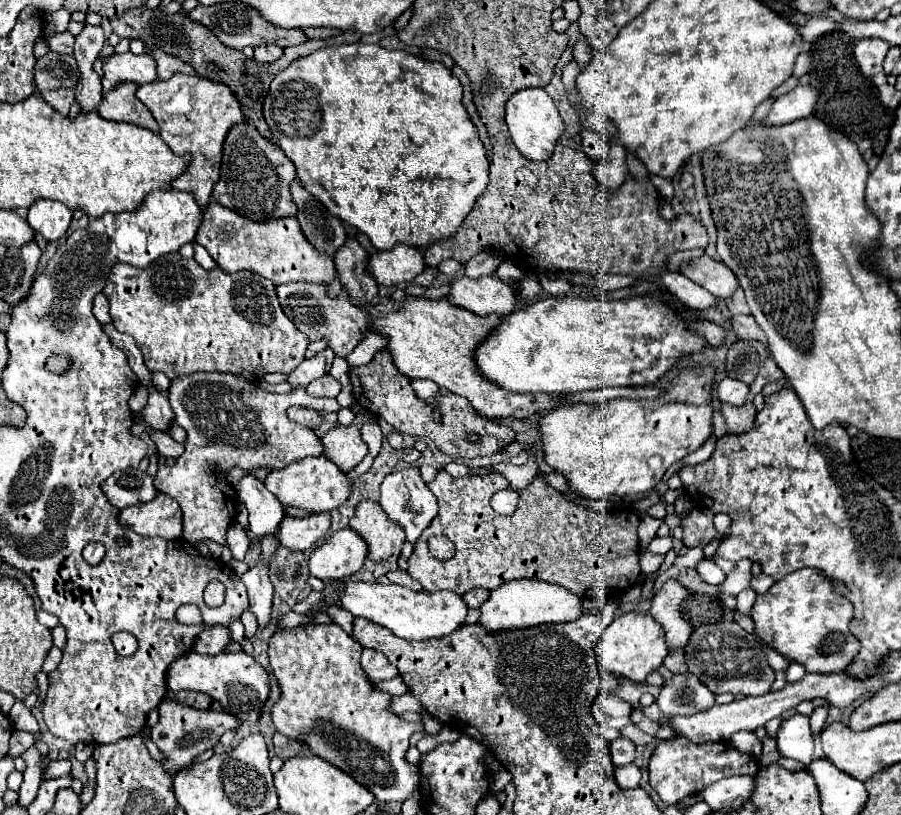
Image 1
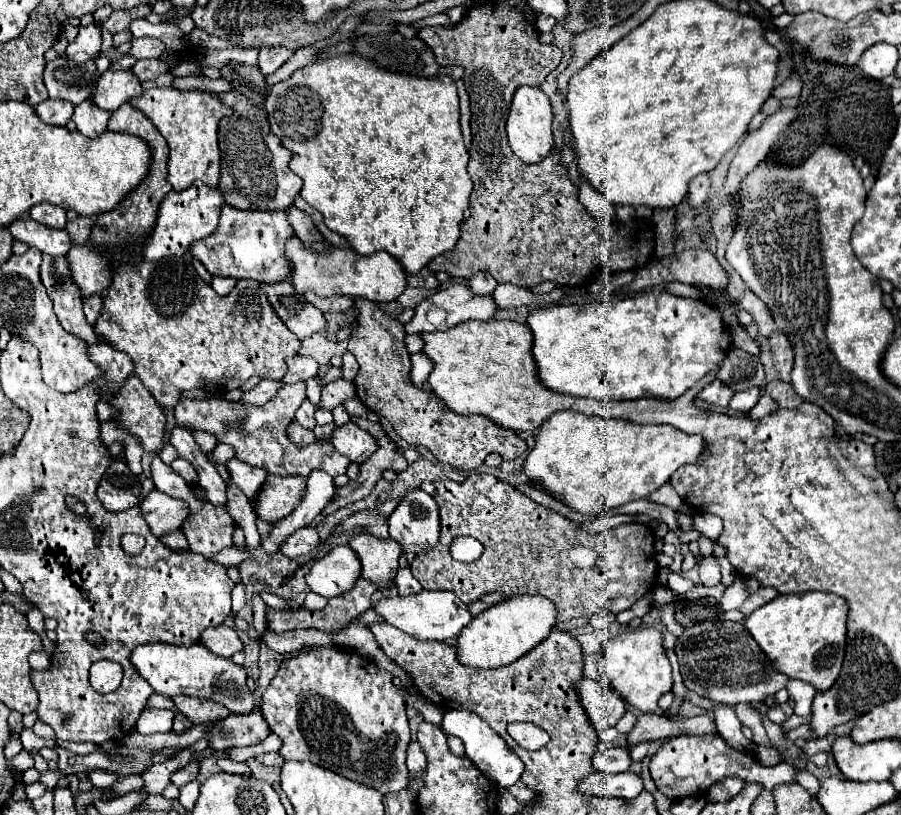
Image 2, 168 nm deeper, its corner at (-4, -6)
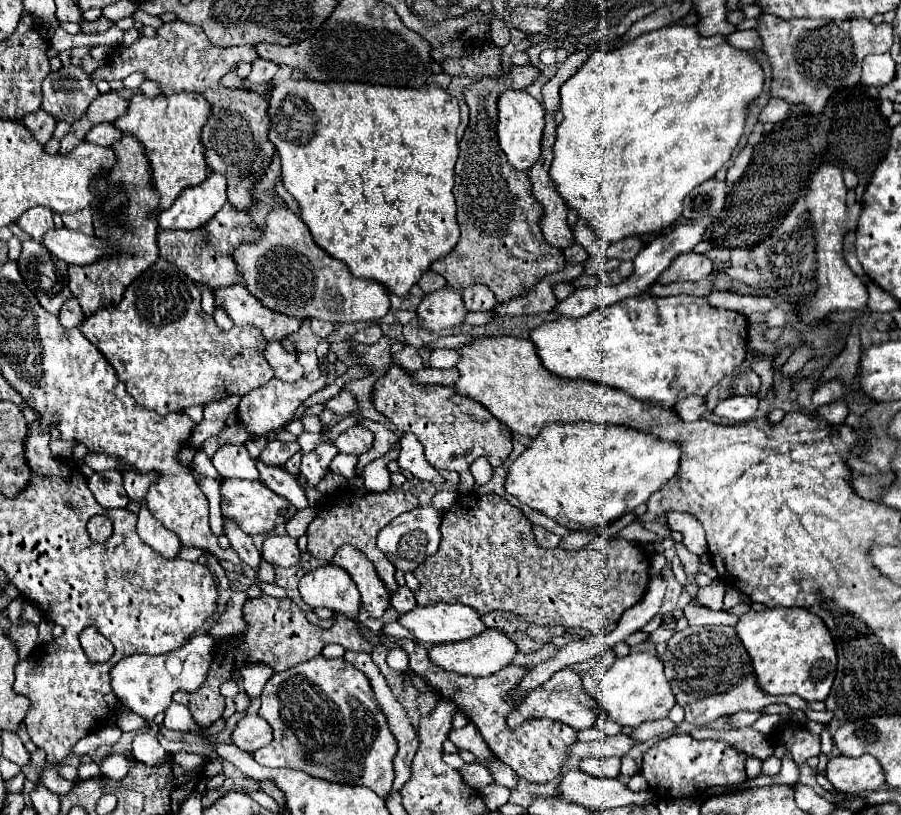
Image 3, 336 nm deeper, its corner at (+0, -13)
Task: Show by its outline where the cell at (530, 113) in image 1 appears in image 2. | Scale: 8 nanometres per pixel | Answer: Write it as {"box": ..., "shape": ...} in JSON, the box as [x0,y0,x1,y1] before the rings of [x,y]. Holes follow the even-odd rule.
{"box":[506,87,554,163],"shape":[[[520,87],[514,93],[512,105],[510,105],[510,115],[506,121],[506,133],[508,133],[508,143],[512,151],[524,161],[524,163],[540,163],[544,157],[554,147],[554,137],[552,137],[552,123],[554,123],[554,113],[550,99],[544,95],[540,87]]]}

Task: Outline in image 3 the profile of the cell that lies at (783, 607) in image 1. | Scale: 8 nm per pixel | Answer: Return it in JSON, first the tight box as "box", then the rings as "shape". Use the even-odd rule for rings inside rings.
{"box":[736,608,836,700],"shape":[[[802,608],[750,610],[736,622],[736,634],[752,658],[758,686],[770,694],[798,694],[804,700],[824,700],[836,676],[836,648],[826,624]]]}

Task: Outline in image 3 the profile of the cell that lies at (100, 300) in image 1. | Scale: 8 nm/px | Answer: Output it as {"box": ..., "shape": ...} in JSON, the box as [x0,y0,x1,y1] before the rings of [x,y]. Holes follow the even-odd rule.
{"box":[58,298,84,328],"shape":[[[68,298],[62,308],[60,308],[60,314],[58,314],[58,320],[64,328],[74,328],[74,326],[82,326],[84,322],[84,314],[82,314],[82,308],[78,306],[78,300],[76,298]]]}

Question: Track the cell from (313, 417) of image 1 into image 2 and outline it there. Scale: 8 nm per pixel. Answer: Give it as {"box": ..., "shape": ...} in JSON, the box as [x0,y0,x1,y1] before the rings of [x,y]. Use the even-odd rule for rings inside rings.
{"box":[288,419,316,445],"shape":[[[296,419],[288,425],[288,439],[298,443],[298,445],[306,445],[306,443],[312,443],[316,437],[314,437],[314,431],[310,429],[304,429]]]}

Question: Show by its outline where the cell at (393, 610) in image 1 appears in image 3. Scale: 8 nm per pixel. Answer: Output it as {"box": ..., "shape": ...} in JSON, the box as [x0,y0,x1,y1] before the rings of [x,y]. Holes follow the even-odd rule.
{"box":[398,604,486,644],"shape":[[[466,604],[416,606],[398,622],[416,634],[418,642],[426,644],[470,640],[486,630],[480,612]]]}

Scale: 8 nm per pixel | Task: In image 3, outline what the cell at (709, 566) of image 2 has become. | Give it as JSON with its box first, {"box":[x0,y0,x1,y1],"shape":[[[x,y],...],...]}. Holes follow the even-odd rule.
{"box":[696,580,724,610],"shape":[[[714,580],[710,586],[702,586],[698,588],[696,594],[696,602],[704,608],[710,610],[722,610],[722,598],[724,598],[724,582],[722,580]]]}

